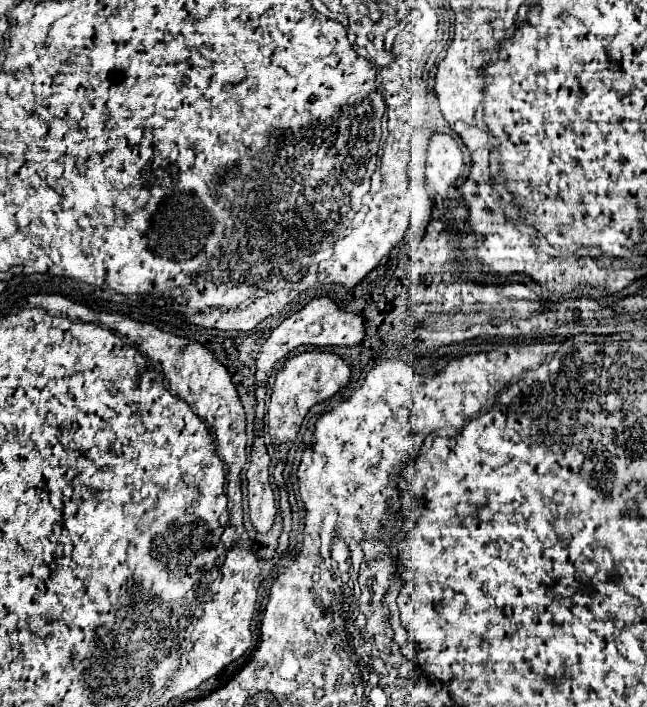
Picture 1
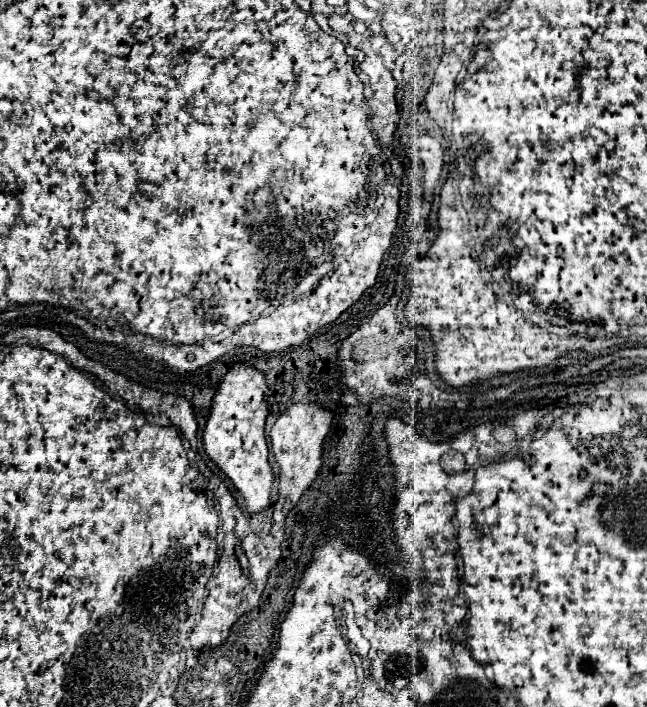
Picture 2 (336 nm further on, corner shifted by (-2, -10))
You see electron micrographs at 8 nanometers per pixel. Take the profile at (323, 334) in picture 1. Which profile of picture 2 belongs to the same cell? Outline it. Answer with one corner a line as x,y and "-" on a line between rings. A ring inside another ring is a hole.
234,364
216,386
212,408
202,432
204,452
242,492
250,514
256,514
268,506
272,490
272,468
268,464
268,446
264,436
268,394
270,390
262,372
244,364

